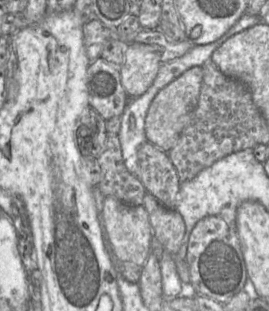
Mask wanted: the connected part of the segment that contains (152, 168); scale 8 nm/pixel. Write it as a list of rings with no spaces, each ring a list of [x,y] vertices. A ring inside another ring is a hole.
[[[146,141],[138,150],[139,179],[147,192],[167,208],[175,209],[180,181],[168,154]]]

